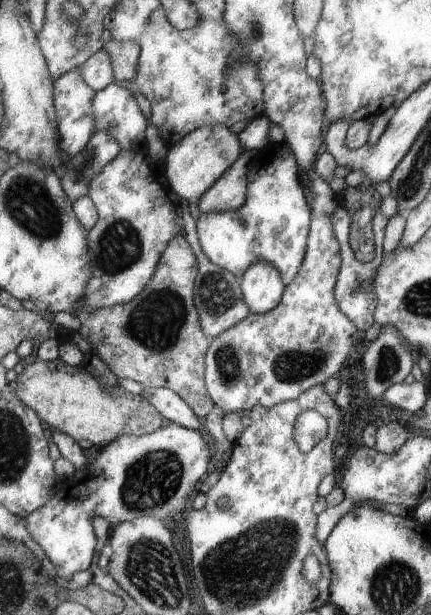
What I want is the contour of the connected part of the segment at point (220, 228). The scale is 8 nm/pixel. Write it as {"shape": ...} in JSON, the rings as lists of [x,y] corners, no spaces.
{"shape":[[[270,144],[268,150],[254,152],[245,205],[233,212],[201,213],[196,220],[203,254],[237,278],[257,262],[269,262],[269,266],[279,270],[283,283],[291,284],[306,259],[313,217],[299,178],[295,158],[281,144]]]}

